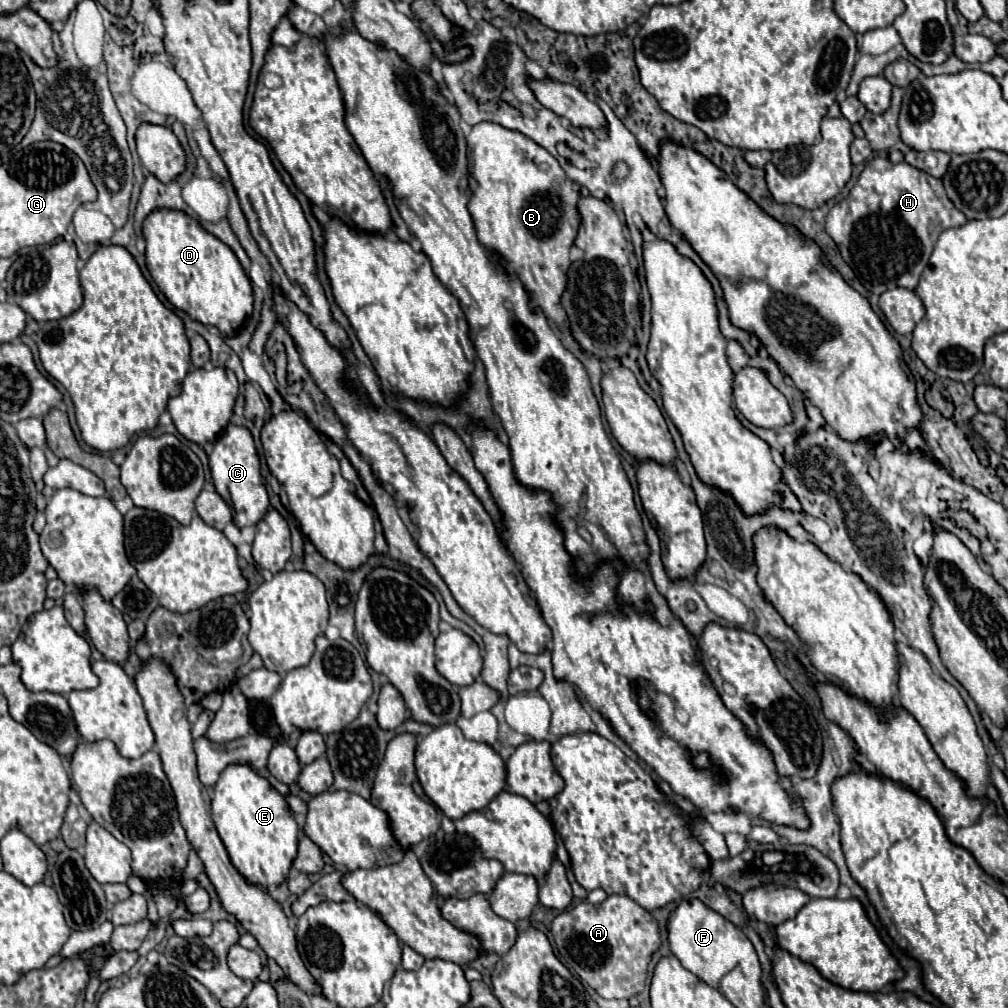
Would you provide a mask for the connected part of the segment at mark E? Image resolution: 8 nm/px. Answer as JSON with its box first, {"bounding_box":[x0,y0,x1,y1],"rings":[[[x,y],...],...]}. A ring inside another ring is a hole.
{"bounding_box":[212,765,300,889],"rings":[[[228,765],[212,795],[212,819],[238,873],[256,887],[268,889],[288,879],[298,855],[300,827],[284,797],[252,767]]]}

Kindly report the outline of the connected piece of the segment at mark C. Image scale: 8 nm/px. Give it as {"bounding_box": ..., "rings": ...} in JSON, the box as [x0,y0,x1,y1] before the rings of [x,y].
{"bounding_box":[210,423,270,529],"rings":[[[230,423],[218,435],[214,449],[210,453],[210,473],[214,479],[216,491],[232,509],[232,521],[236,527],[240,529],[252,527],[264,517],[270,501],[264,487],[264,479],[260,475],[260,459],[256,453],[256,445],[254,445],[252,433],[246,427],[238,427]]]}

